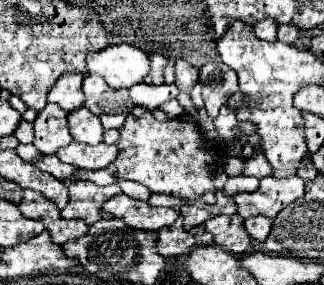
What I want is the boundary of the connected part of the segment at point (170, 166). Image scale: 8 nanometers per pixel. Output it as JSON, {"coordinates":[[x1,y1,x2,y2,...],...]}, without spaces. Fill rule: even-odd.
{"coordinates":[[134,106,126,116,124,126,120,128,116,146,120,146,120,154,110,166,102,170,78,170,78,180,90,180,100,186,114,184,118,180,134,180,144,184,150,192,172,194,190,202,202,200,206,204,214,204,216,188,212,180,216,172,222,170,222,158,226,156,222,146,212,144,204,136,192,116,182,114,178,118,160,122,152,118,150,110]]}

